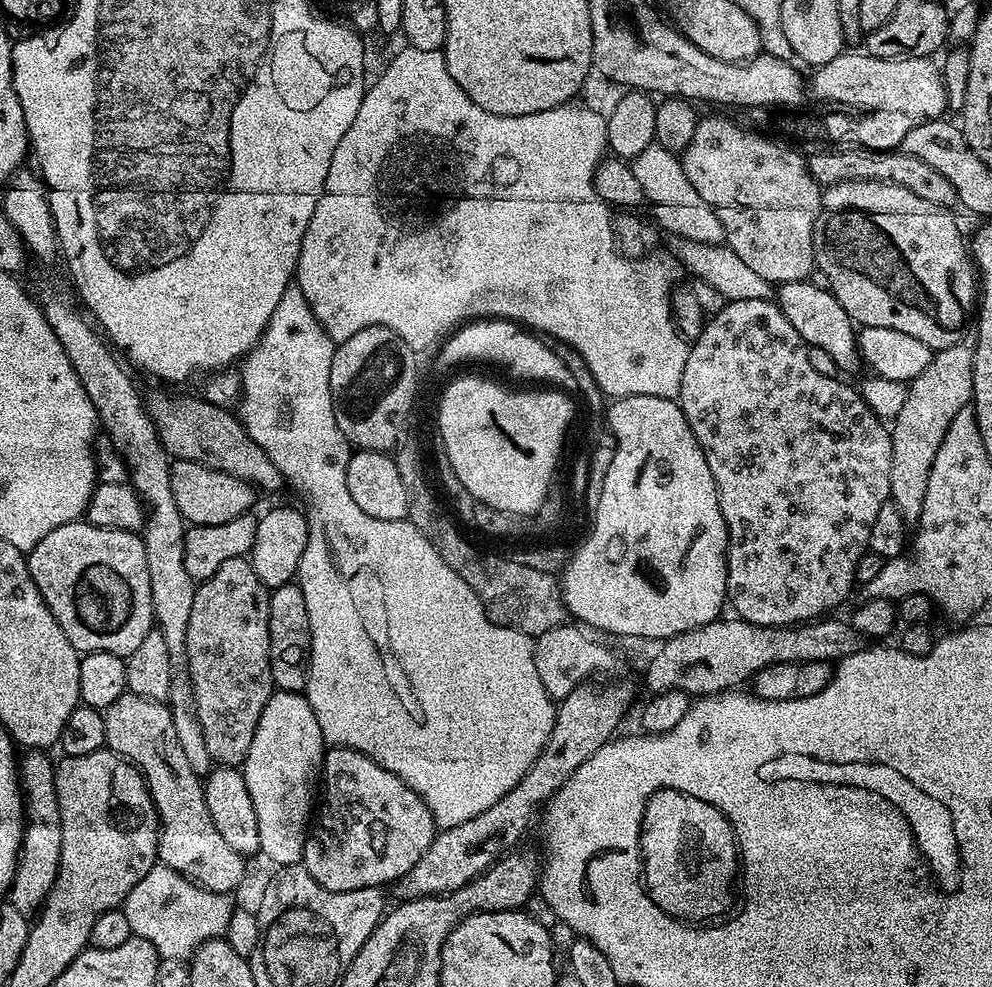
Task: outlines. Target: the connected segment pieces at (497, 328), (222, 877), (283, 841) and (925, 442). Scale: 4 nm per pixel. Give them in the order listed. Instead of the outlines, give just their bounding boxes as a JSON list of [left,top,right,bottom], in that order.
[[432,318,577,392],[103,690,245,893],[242,691,325,867],[890,331,976,526]]

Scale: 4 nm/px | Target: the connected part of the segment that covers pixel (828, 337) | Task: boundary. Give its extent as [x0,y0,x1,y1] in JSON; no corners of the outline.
[778,279,862,374]

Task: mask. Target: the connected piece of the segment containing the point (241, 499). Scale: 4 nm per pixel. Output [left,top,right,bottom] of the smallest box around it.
[170,459,253,526]

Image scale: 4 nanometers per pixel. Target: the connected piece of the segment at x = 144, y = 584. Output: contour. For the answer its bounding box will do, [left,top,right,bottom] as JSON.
[26,519,154,658]

